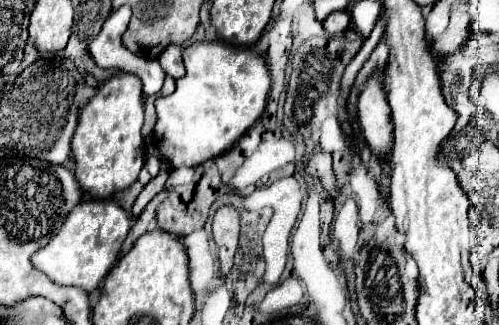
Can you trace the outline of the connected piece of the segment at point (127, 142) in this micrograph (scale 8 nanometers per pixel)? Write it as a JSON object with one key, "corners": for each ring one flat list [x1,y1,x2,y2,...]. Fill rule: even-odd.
{"corners":[[117,74,97,88,97,94,81,110,71,150,75,158,75,178,83,192,93,198,109,198,115,192,129,188,143,164,145,146,141,136,143,126,143,90,141,80,131,74]]}

